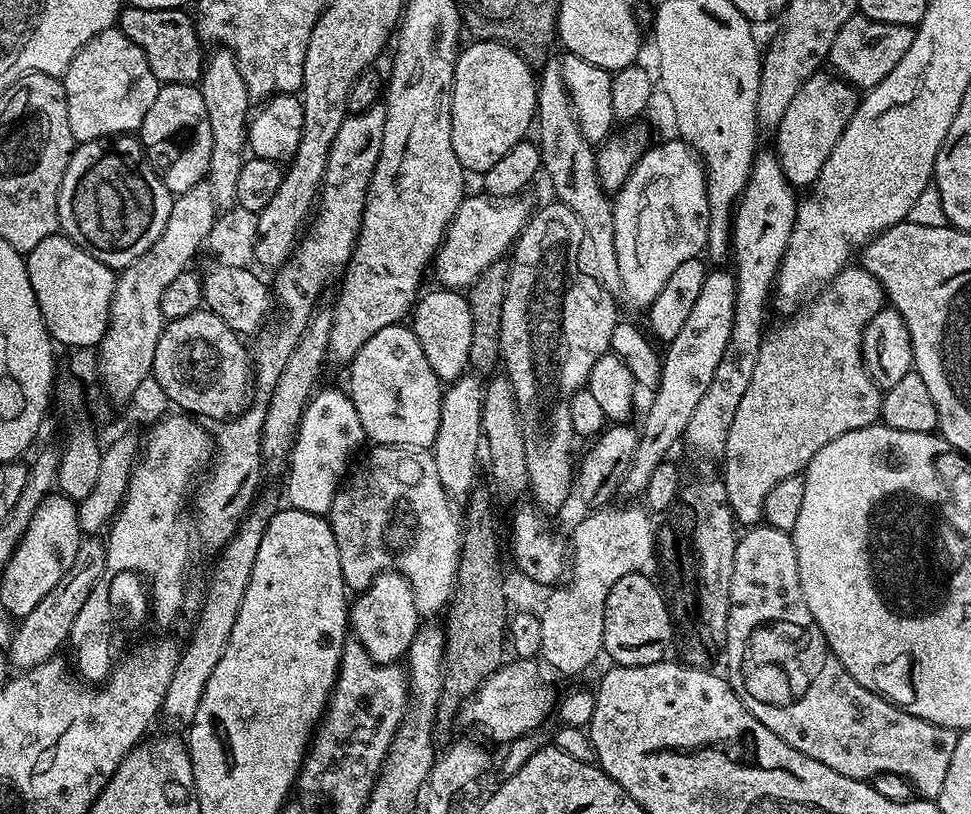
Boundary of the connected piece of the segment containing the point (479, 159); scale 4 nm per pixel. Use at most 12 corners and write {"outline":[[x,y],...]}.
{"outline":[[509,44],[456,57],[452,141],[482,174],[529,135],[538,80]]}

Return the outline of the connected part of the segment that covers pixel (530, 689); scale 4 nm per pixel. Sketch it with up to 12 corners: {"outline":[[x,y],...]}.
{"outline":[[535,659],[506,662],[459,723],[511,742],[553,715]]}

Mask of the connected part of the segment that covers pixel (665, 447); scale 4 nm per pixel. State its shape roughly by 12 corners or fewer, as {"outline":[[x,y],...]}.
{"outline":[[709,271],[662,352],[623,491],[681,443],[734,326],[736,278]]}

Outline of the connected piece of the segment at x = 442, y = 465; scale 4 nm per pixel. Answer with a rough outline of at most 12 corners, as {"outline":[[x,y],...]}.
{"outline":[[475,375],[440,398],[431,447],[449,498],[467,501],[482,456],[484,389]]}

